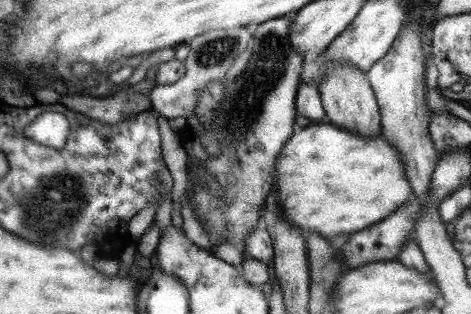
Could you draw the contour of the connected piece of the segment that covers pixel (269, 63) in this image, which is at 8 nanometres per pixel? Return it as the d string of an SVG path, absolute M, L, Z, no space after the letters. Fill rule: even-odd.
M291 16L269 19L260 23L253 35L253 53L248 68L238 78L228 79L220 87L222 95L221 103L215 107L215 117L208 125L202 123L202 135L195 135L195 139L202 143L209 161L200 161L192 156L190 159L198 161L199 167L210 177L216 177L216 181L222 185L224 194L222 199L205 192L200 188L200 182L194 182L194 211L202 215L202 228L206 230L213 246L221 243L233 243L243 251L248 235L259 226L260 211L263 210L265 199L273 187L272 172L277 160L278 153L292 136L295 120L297 118L296 96L300 86L300 76L304 65L304 55L294 49L290 43Z

